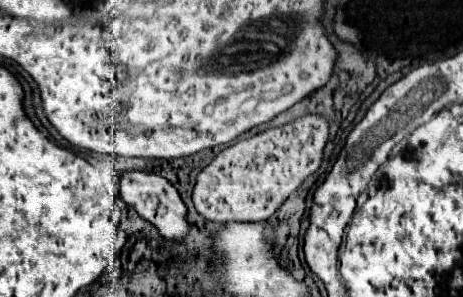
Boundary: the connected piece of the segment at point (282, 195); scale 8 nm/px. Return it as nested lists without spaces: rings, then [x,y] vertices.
[[[307,115],[223,149],[197,175],[191,195],[197,213],[215,223],[249,223],[269,219],[289,193],[293,193],[311,173],[319,169],[327,137],[329,123],[323,117]]]

